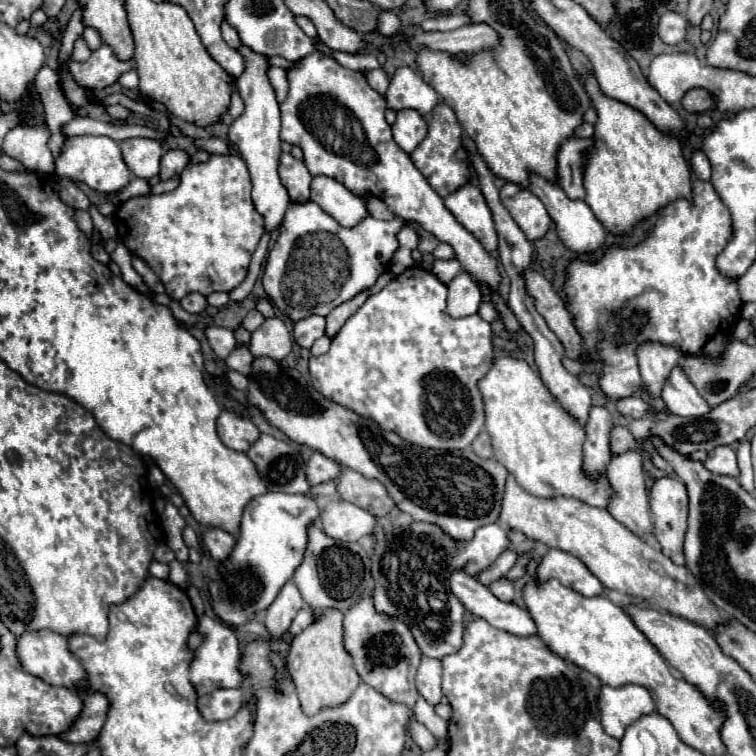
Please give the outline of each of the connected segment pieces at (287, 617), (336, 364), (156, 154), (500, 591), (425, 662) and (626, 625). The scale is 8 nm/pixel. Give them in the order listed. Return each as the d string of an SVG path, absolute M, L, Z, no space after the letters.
M293 581L285 583L285 587L281 587L273 605L265 611L265 625L267 625L267 631L271 633L271 639L283 639L293 617L305 605L307 603L301 599L301 593L297 591L295 583Z
M419 265L403 271L347 319L325 355L311 357L313 387L327 399L373 419L385 431L395 431L413 445L449 451L469 447L485 423L477 381L493 361L491 325L479 315L453 319L447 315L446 307L447 286L431 271Z
M135 137L121 141L121 151L123 151L123 161L137 177L151 179L159 175L159 159L163 155L161 143L153 139Z
M499 579L495 583L489 585L489 589L493 591L493 595L501 601L513 601L515 599L515 587L507 581L507 579Z
M423 657L417 669L417 689L427 703L437 705L443 697L441 693L441 661Z
M537 577L525 583L523 599L527 611L537 623L537 635L549 651L597 675L605 685L621 687L625 683L637 683L647 687L653 695L657 713L671 721L683 743L705 755L725 755L725 745L721 743L719 733L723 723L721 705L709 703L697 687L675 677L659 651L621 607L613 605L603 595L589 599L569 587L563 587L557 579L539 583Z

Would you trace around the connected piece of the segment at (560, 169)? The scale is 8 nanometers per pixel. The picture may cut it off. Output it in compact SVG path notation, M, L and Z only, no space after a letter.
M567 139L557 151L555 183L569 199L585 199L583 189L583 155L591 147L591 139Z

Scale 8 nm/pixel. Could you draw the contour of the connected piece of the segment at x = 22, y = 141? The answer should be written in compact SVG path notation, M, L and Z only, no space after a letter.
M21 125L5 135L3 151L29 171L53 173L55 163L47 145L49 137L51 131L47 125Z

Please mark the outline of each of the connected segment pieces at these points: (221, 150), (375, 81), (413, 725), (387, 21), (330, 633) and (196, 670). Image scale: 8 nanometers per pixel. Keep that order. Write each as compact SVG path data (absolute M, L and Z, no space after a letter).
M209 137L209 139L195 139L195 147L201 147L203 151L211 155L225 155L229 153L229 143L221 137Z
M383 69L365 71L363 75L365 75L369 87L373 87L379 95L385 95L385 91L387 91L387 87L389 87L389 77L387 77L387 73L385 73Z
M411 717L411 723L409 723L409 731L411 731L413 741L415 741L423 751L429 751L429 749L435 747L435 741L437 741L437 739L427 731L425 725L417 723L413 717Z
M382 11L378 16L376 30L384 36L395 34L402 28L399 17L391 11Z
M321 609L321 619L293 637L287 663L297 685L301 707L307 715L317 713L323 707L337 707L345 703L361 683L351 657L343 647L343 611L337 609Z
M205 613L199 615L199 619L197 619L197 631L203 635L203 641L195 649L195 657L189 667L189 679L191 679L197 695L207 695L219 687L239 687L243 675L237 669L241 653L239 653L239 643L237 643L235 633L227 625L207 617Z

